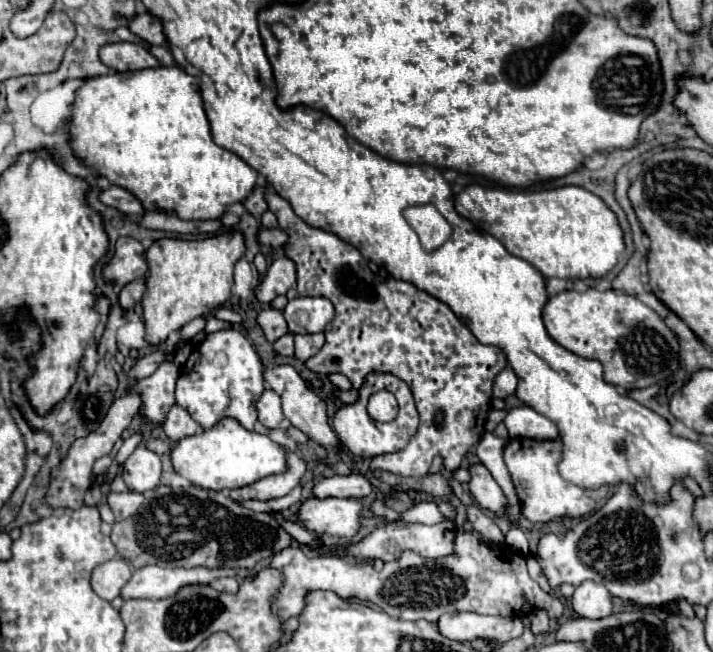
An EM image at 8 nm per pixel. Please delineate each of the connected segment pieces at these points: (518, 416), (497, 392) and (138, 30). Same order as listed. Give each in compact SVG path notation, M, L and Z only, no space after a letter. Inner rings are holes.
M514 407L508 411L504 425L510 437L528 437L528 439L556 439L558 427L532 407Z
M504 367L496 375L496 381L494 381L494 387L492 387L492 395L496 399L506 399L508 395L512 395L516 391L516 385L518 385L518 377L514 375L512 367Z
M150 13L136 15L134 19L130 19L128 27L132 33L142 37L150 45L166 45L168 43L164 29L162 29L162 21L158 17L152 17Z

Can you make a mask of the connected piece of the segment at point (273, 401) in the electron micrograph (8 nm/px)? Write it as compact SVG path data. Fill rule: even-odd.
M266 389L260 395L260 399L256 401L256 411L258 411L258 421L268 429L278 429L284 423L280 397L272 389Z

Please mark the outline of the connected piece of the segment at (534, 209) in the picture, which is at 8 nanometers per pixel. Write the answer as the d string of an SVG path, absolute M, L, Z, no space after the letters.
M470 185L456 195L456 211L470 219L478 231L496 237L512 255L532 263L544 277L560 279L598 279L614 269L618 257L624 253L624 231L614 211L594 193L582 187L558 187L548 191L510 191L498 187Z

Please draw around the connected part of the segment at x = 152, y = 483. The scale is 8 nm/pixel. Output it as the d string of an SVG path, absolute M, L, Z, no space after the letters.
M136 447L128 461L122 465L122 477L126 485L138 493L156 489L160 484L160 471L160 457L146 447Z

